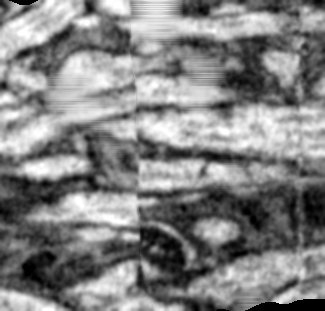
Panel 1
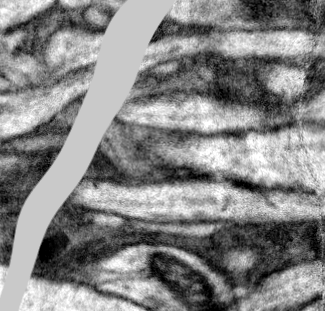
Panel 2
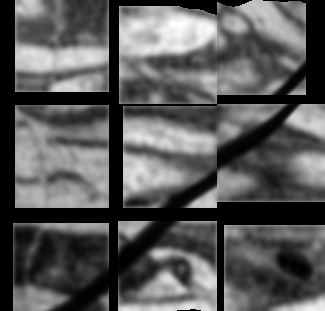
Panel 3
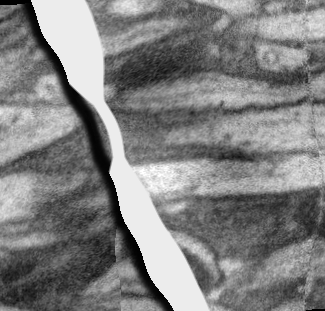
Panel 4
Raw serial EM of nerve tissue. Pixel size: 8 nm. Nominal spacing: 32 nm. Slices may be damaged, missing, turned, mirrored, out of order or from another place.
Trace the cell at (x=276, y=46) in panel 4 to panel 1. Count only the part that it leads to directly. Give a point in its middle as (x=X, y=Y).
(x=286, y=65)

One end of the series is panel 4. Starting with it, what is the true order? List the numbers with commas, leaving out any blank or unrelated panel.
4, 3, 2, 1

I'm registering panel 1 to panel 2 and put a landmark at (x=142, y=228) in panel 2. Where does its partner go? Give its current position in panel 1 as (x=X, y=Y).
(x=129, y=239)

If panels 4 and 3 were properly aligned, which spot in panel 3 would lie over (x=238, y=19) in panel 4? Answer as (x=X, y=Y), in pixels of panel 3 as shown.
(x=126, y=64)

